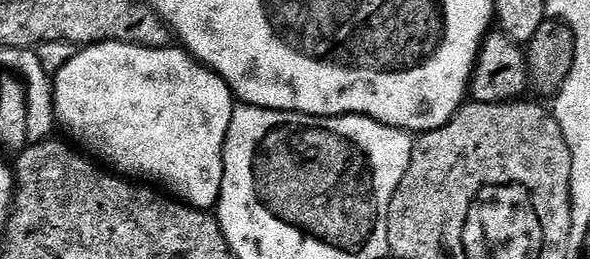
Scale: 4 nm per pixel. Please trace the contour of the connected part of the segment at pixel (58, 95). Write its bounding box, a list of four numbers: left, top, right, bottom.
[53,44,237,209]

